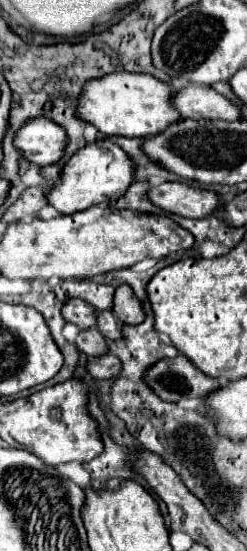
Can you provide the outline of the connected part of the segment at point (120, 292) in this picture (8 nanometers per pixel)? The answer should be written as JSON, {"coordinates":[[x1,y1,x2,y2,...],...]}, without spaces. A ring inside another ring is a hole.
{"coordinates":[[128,285,116,287,114,293,114,305,112,305,114,317,124,325,138,325,144,321,144,309,142,303,134,297,132,289]]}

